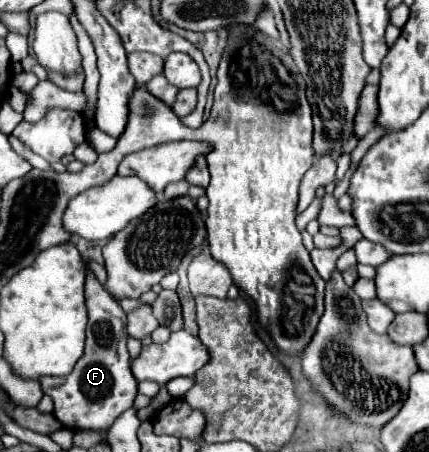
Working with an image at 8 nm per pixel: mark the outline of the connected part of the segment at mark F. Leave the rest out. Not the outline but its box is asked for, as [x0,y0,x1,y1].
[39,272,137,430]

